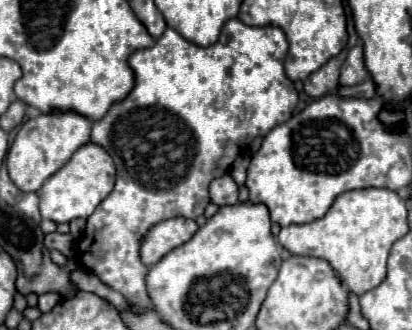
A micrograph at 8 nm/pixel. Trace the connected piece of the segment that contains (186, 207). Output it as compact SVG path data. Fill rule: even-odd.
M231 18L225 22L223 30L221 30L221 36L215 44L203 48L203 46L197 46L189 40L185 40L181 34L177 34L173 28L167 28L163 32L161 38L157 38L155 46L151 48L145 48L145 50L137 50L129 56L129 66L135 74L135 86L133 90L129 92L129 96L121 102L115 102L109 112L93 122L93 132L91 132L91 142L99 144L101 148L105 148L111 158L115 160L115 166L117 166L117 184L113 188L113 192L99 204L99 208L87 218L87 230L83 234L83 238L79 240L77 244L77 256L81 260L89 260L85 268L89 268L95 276L99 276L101 282L105 282L107 286L111 286L113 290L121 292L123 296L127 296L129 300L135 300L135 304L143 304L143 308L151 308L151 300L147 300L147 286L145 286L145 274L147 274L147 266L139 260L139 240L143 240L143 232L147 232L147 228L151 228L151 224L157 224L159 220L169 220L171 216L183 216L183 218L197 218L203 214L203 210L207 208L209 204L209 182L213 178L219 178L223 174L227 174L229 166L233 164L233 160L249 146L249 142L257 136L265 136L271 128L287 122L293 114L293 108L297 106L297 90L293 86L293 82L285 76L285 70L283 70L283 62L285 62L285 56L287 56L287 38L283 34L281 28L275 28L275 26L247 26L243 24L241 20L237 18Z

